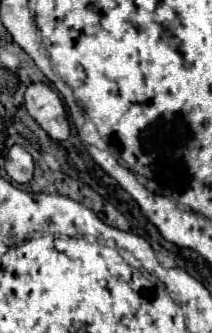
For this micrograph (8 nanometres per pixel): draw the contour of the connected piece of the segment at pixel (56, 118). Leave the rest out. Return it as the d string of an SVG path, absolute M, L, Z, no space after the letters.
M32 83L26 89L26 109L34 121L56 141L64 141L70 135L70 123L66 109L54 89L44 83Z

